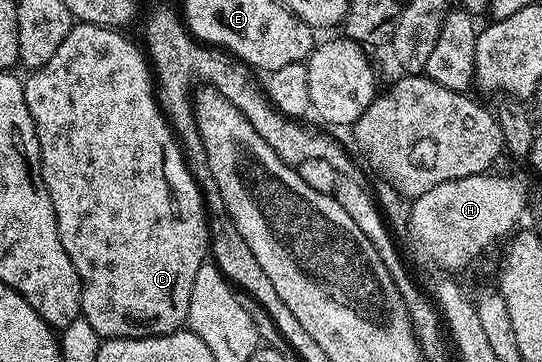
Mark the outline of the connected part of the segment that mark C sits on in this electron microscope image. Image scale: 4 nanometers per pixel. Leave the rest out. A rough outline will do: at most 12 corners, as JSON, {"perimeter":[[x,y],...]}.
{"perimeter":[[146,54],[23,85],[100,340],[187,322],[209,216]]}

